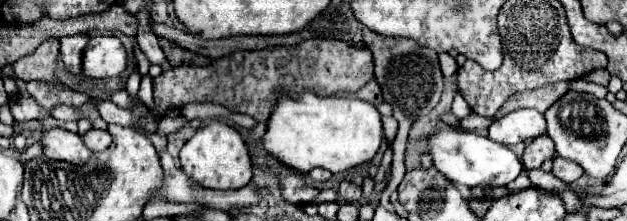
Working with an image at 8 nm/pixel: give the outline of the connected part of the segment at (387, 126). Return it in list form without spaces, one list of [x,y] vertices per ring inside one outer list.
[[[382,117],[382,123],[385,133],[386,141],[391,144],[393,140],[395,140],[397,130],[398,130],[398,122],[395,120],[394,117]]]

